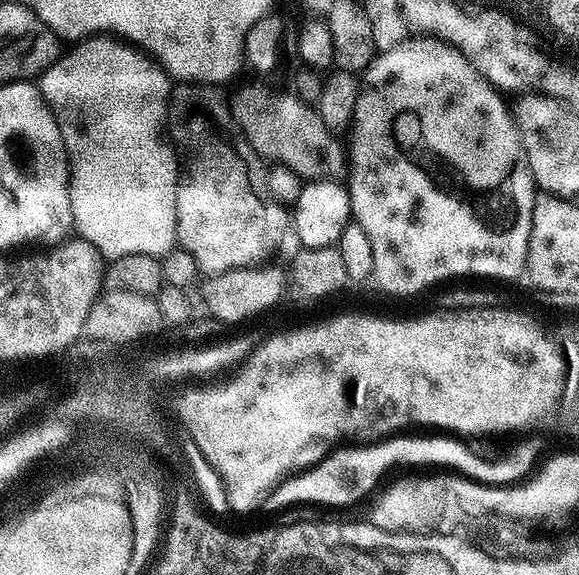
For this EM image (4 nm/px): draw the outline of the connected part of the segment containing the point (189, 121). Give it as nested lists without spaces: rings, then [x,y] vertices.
[[[177,82],[170,91],[168,117],[166,120],[167,134],[170,136],[173,148],[178,152],[179,162],[182,164],[182,174],[179,176],[176,185],[176,242],[179,250],[190,253],[190,257],[194,257],[194,261],[198,261],[198,269],[208,277],[221,275],[239,267],[254,267],[263,264],[267,260],[264,258],[283,241],[284,234],[289,234],[290,231],[290,215],[286,210],[285,204],[274,201],[274,197],[270,197],[270,189],[266,189],[268,167],[265,160],[261,159],[260,155],[244,139],[243,133],[237,127],[235,120],[232,119],[231,109],[226,102],[225,96],[220,96],[216,91],[219,90],[212,85]]]

